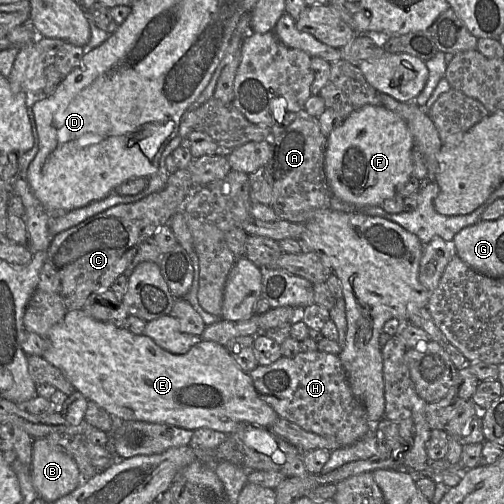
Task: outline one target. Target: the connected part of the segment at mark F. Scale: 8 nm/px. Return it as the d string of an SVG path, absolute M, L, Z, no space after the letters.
M373 105L353 111L327 136L324 168L332 195L358 208L381 206L412 176L413 148L407 124L393 111Z

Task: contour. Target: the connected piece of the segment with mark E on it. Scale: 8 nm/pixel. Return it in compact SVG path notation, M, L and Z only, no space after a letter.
M83 310L67 311L46 337L49 347L42 357L60 369L76 391L98 403L117 420L172 425L191 431L209 428L236 438L246 430L245 426L270 429L279 417L260 399L249 373L244 372L218 343L201 341L186 354L176 355L158 346L145 334L133 334L123 327L95 320Z

